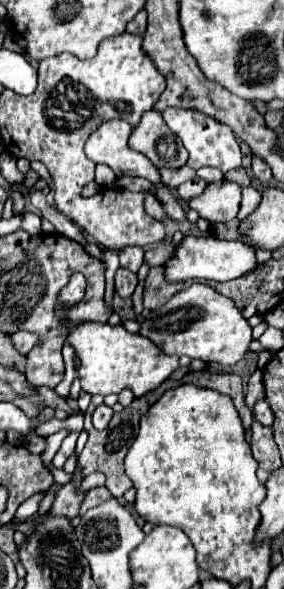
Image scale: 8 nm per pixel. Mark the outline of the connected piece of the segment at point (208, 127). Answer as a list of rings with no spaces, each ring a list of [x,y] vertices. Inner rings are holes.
[[[167,108],[163,112],[163,120],[165,124],[181,138],[183,146],[189,152],[189,160],[187,166],[197,170],[203,166],[213,166],[219,168],[221,172],[227,172],[231,168],[239,168],[241,166],[241,150],[239,150],[239,142],[235,140],[235,134],[229,126],[213,120],[211,116],[205,116],[197,110],[185,110],[185,108]]]

